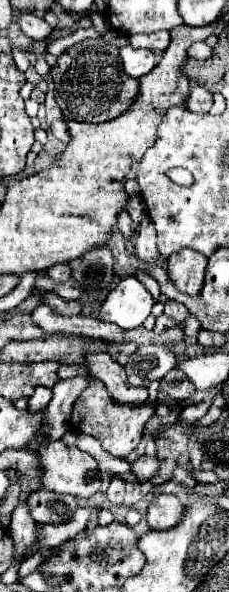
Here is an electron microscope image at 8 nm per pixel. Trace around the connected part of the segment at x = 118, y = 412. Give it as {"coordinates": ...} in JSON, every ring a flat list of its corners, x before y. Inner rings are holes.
{"coordinates":[[94,381,88,389,84,389,84,393,76,399,74,407,72,407,72,417,70,417,70,423,74,427,74,419,76,419,76,429,80,433,86,433,86,435,92,435,96,437,102,447,114,455,114,457,120,457,124,459,128,453,132,453,140,439,142,439,142,431,144,431,144,425,146,421,154,415,154,407,150,405,150,401,146,401,144,405,140,405,140,409,128,409,128,405,116,405,112,401,112,397,108,395,108,391,104,389,104,383,102,381]]}

